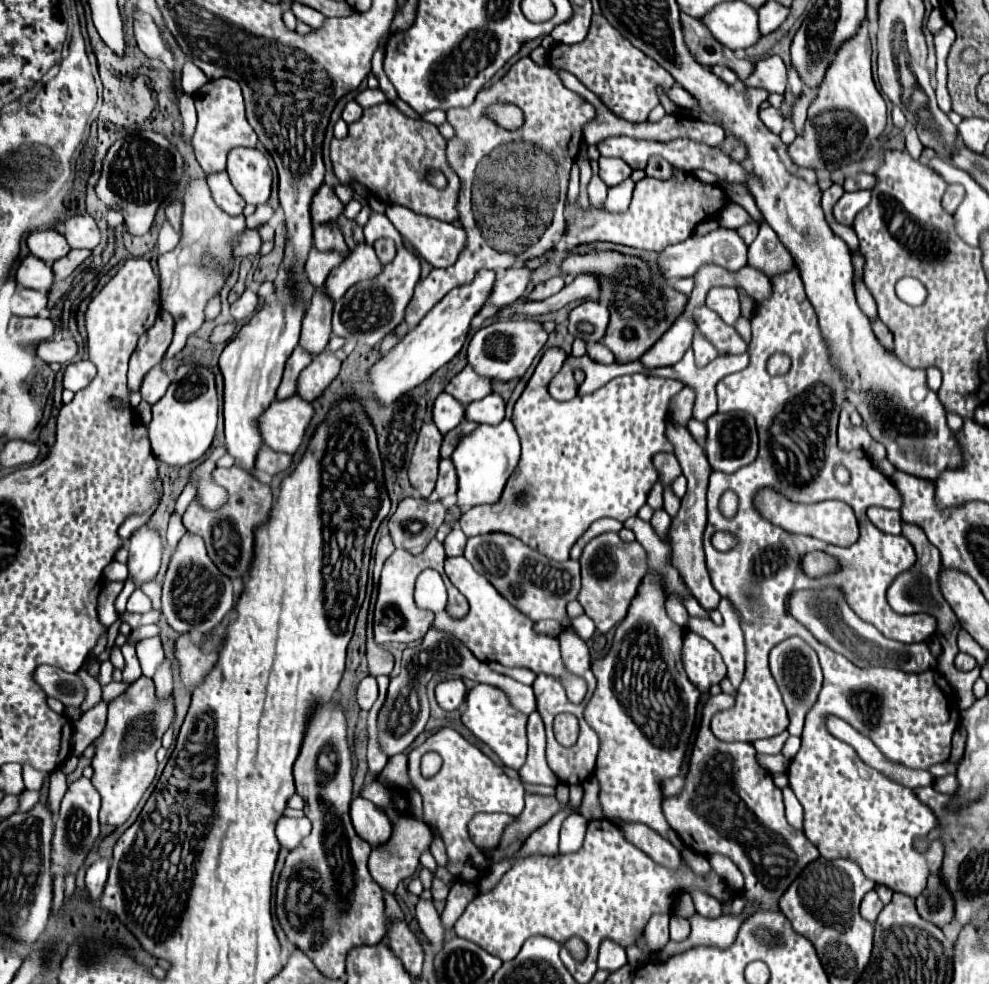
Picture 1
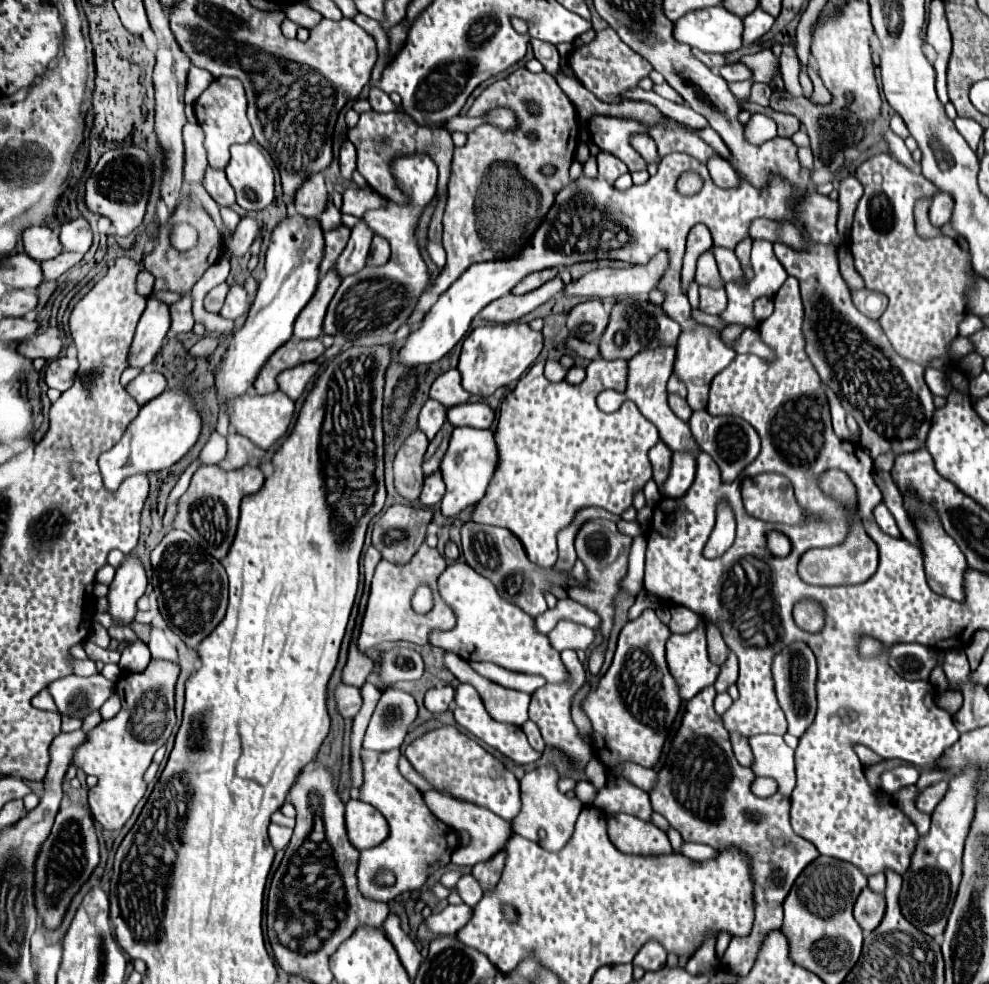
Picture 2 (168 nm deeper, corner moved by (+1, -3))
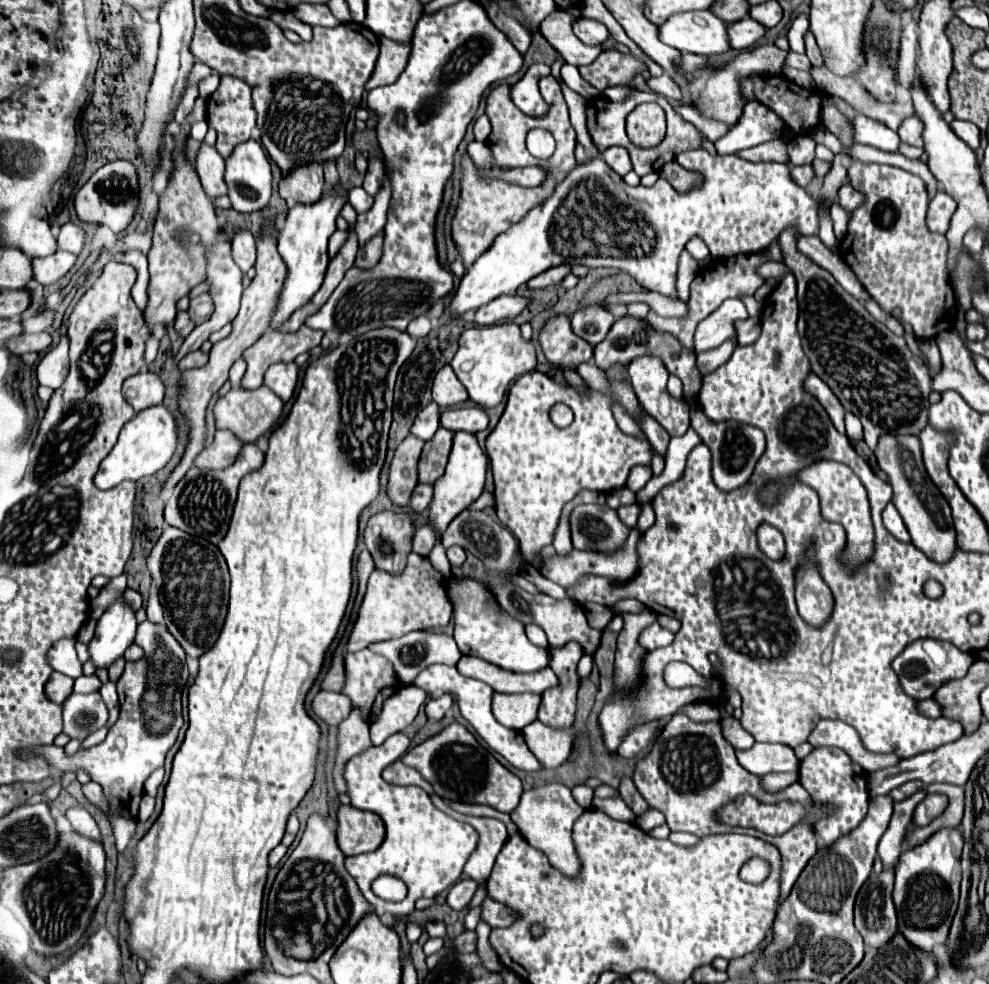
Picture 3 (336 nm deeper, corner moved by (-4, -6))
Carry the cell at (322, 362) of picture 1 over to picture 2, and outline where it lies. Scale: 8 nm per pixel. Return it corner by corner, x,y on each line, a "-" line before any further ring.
313,361
297,365
295,369
285,369
285,373
279,373
279,389
295,401
305,391
307,383
315,377
317,369
319,365

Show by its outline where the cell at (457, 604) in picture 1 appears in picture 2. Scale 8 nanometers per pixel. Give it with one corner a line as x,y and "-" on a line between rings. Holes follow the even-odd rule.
425,543
417,549
413,559
405,565
395,565
389,561
381,561
375,569
373,581
371,581
371,593
369,603
363,615
357,647
359,651
367,651
369,647
375,647
385,641
409,641
415,645
427,645
431,631
449,631
455,627
455,615
443,603
441,597
437,597
437,577
447,567
445,559
439,555
437,549
427,547
-
419,585
427,585
433,591
433,609
429,613
415,613
411,607
411,599
415,595
415,589

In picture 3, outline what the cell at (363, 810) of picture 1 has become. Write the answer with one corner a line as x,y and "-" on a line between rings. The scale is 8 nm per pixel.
340,806
336,838
346,856
376,850
384,842
384,836
386,828
378,814
354,806

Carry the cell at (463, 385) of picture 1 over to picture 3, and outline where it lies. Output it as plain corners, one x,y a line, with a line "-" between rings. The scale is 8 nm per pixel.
444,366
436,374
434,386
432,386
432,398
440,408
452,408
452,406
468,400
466,388
460,384
460,380
456,378
456,374
450,366

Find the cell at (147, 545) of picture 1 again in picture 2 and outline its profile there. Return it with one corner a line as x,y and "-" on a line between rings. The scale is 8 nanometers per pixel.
125,557
123,565
117,569
115,579
107,593
107,613
119,621
119,625
129,625
137,613
137,599
145,593
147,577
141,561
137,557

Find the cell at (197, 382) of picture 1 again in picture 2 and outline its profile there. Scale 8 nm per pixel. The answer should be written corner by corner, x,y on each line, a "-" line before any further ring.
165,389
159,397
139,409
139,415
125,429
121,441
99,457
103,485
115,491
123,479
135,473
161,471
177,463
195,443
201,433
201,417
187,389

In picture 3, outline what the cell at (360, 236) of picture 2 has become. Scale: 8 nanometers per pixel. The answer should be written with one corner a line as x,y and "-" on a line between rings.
386,178
382,190
376,194
376,202
374,202
372,210
360,214
358,220
356,220
354,230
356,230
356,238
358,238
360,246
364,246
372,236
382,232
382,228
386,224
388,204
390,204
390,184
388,184
388,178

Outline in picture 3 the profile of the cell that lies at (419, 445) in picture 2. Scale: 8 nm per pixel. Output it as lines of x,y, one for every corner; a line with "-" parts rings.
406,436
406,440
396,448
390,480
388,480
388,496
398,506
408,506
412,492
418,484
418,458
422,454
424,440
416,436

